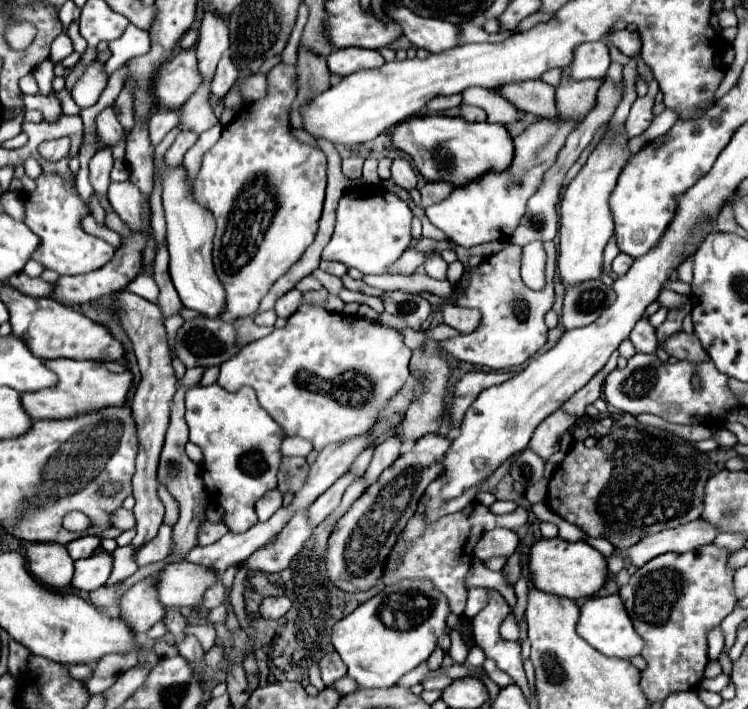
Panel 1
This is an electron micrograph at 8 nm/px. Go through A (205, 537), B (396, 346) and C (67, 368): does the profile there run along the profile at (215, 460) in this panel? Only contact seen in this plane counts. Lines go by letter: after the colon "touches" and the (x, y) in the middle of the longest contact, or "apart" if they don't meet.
A: touches (226, 525)
B: touches (258, 401)
C: apart

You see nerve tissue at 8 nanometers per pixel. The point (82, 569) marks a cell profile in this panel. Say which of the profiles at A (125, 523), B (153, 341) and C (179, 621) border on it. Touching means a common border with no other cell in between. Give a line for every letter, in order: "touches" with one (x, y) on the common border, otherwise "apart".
A: apart
B: touches (111, 569)
C: apart

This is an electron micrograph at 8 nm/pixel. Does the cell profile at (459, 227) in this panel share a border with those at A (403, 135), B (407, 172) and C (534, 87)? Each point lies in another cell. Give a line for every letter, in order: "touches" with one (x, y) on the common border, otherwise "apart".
A: touches (493, 171)
B: apart
C: touches (548, 117)

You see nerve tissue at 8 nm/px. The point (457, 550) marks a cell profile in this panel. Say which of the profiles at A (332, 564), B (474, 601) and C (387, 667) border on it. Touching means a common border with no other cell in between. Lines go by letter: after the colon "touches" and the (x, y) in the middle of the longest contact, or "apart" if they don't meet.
A: touches (405, 526)
B: touches (465, 602)
C: touches (430, 583)

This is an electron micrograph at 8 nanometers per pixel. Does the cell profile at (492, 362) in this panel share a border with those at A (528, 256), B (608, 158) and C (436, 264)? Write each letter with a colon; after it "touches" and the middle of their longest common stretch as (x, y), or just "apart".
A: touches (544, 269)
B: touches (556, 262)
C: apart

